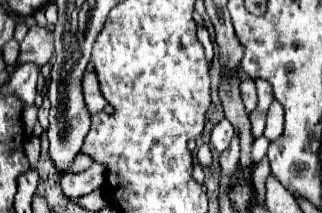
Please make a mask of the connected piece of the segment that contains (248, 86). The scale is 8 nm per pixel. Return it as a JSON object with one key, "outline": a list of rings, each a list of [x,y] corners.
{"outline":[[[246,77],[246,79],[242,81],[242,85],[240,85],[240,93],[242,93],[242,99],[244,99],[246,111],[248,111],[248,113],[252,113],[252,111],[254,111],[254,107],[256,107],[256,103],[258,103],[258,99],[256,99],[256,87],[254,87],[254,79]]]}

